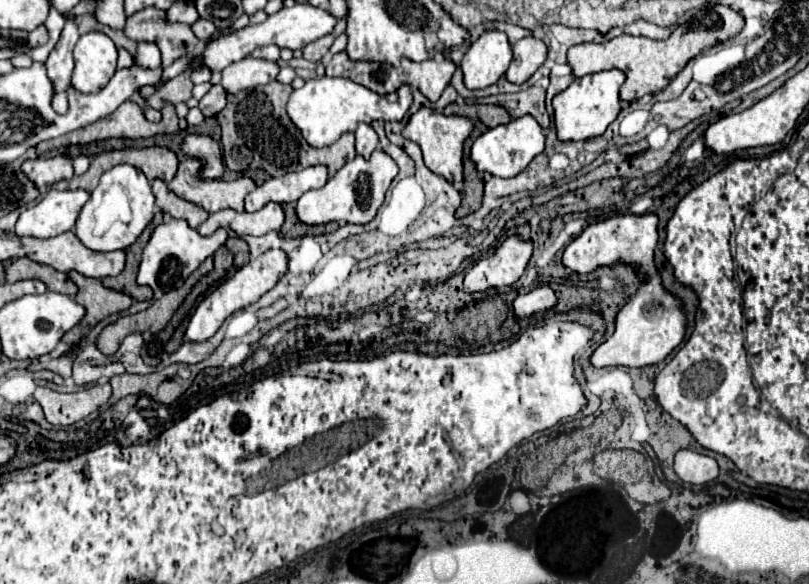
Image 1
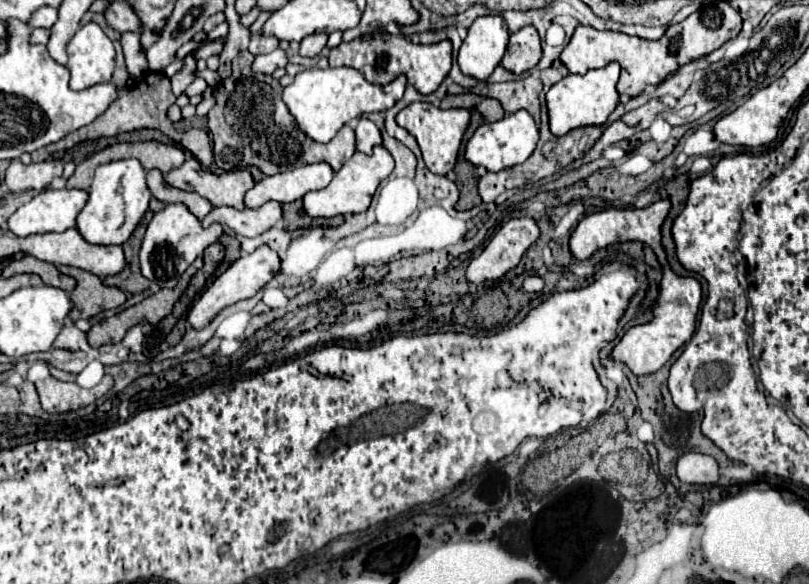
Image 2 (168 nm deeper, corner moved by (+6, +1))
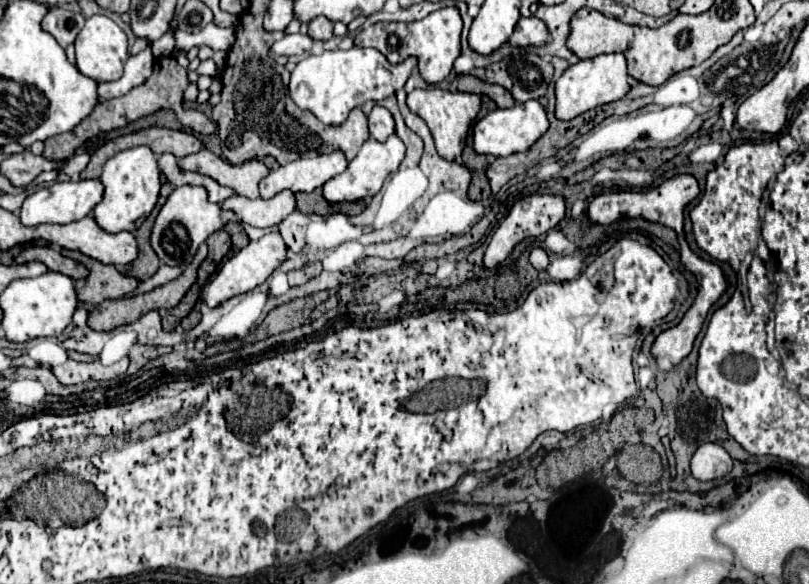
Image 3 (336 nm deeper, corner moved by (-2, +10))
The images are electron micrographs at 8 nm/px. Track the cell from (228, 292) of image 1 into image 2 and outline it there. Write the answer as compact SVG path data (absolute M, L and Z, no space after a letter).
M267 245L257 247L253 253L243 255L243 257L239 257L235 263L231 263L231 267L229 267L225 273L221 273L221 275L213 281L213 285L207 287L207 289L201 293L201 297L199 297L199 299L193 303L193 307L191 307L187 321L191 323L193 329L203 329L203 327L207 327L209 321L211 321L221 309L225 309L227 305L233 305L233 303L237 303L237 301L241 301L241 299L253 297L265 283L269 283L269 281L273 279L275 273L279 273L279 257L277 257L277 253L275 253L271 247L267 247Z

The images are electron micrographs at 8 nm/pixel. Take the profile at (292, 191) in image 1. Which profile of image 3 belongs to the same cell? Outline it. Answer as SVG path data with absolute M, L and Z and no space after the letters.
M339 150L331 154L321 154L317 158L295 160L285 166L279 166L277 170L271 170L259 182L259 192L261 198L273 198L281 190L313 192L333 176L341 174L345 168L347 168L347 160Z

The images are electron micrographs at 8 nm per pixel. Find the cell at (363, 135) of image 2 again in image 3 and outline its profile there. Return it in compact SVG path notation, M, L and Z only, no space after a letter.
M375 106L367 118L369 118L371 138L375 138L377 142L385 142L387 136L391 136L395 132L395 122L393 122L393 116L389 114L387 108Z

